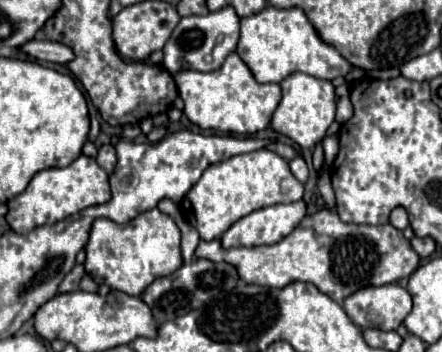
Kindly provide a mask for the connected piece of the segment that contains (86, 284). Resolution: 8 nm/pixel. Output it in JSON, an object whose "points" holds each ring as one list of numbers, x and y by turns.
{"points":[[84,275,82,281,80,281,80,289,82,291,92,291,92,293,100,293,100,295,106,295,110,289,106,285,98,285,90,275]]}

